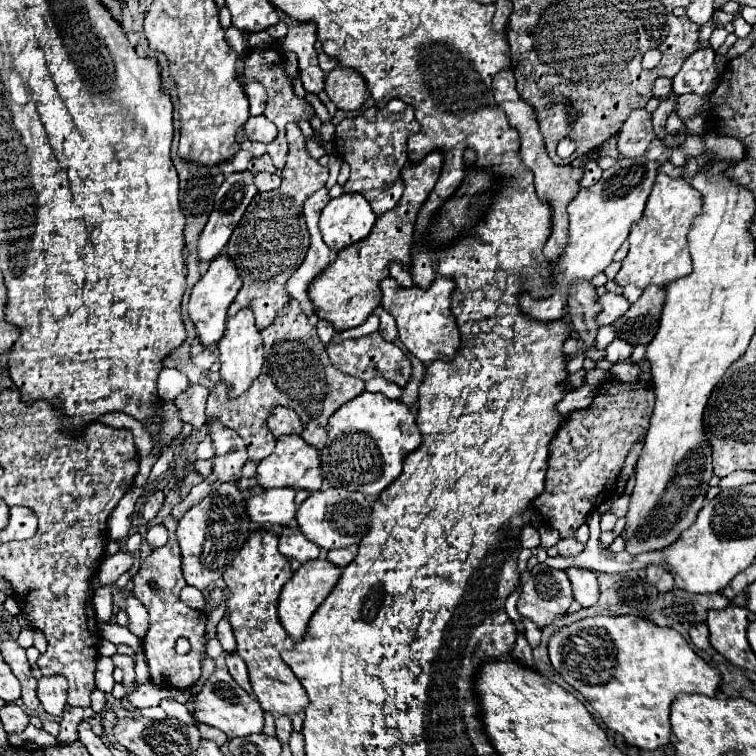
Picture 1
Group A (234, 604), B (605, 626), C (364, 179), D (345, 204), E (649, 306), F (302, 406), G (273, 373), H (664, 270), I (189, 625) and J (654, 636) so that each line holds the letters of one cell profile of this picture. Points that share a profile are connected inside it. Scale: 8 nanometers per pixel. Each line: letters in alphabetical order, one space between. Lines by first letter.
A
B J
C
D
E
F G
H
I

